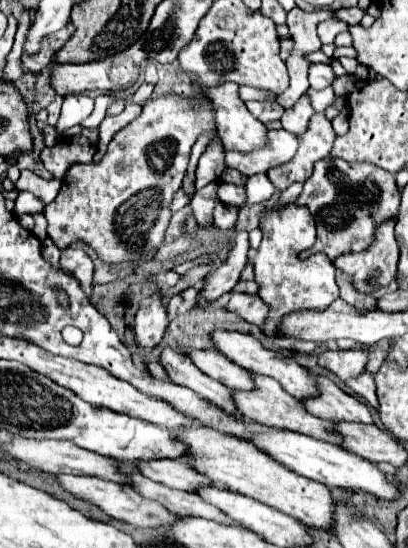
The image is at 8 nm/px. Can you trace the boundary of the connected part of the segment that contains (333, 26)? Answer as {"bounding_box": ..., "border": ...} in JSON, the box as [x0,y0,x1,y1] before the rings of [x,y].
{"bounding_box":[319,19,347,43],"border":[[[331,19],[331,21],[323,21],[323,23],[319,23],[319,39],[321,39],[321,43],[333,43],[333,39],[335,39],[335,35],[337,33],[341,33],[341,31],[345,31],[347,29],[347,23],[343,23],[343,21],[339,21],[339,19]]]}

